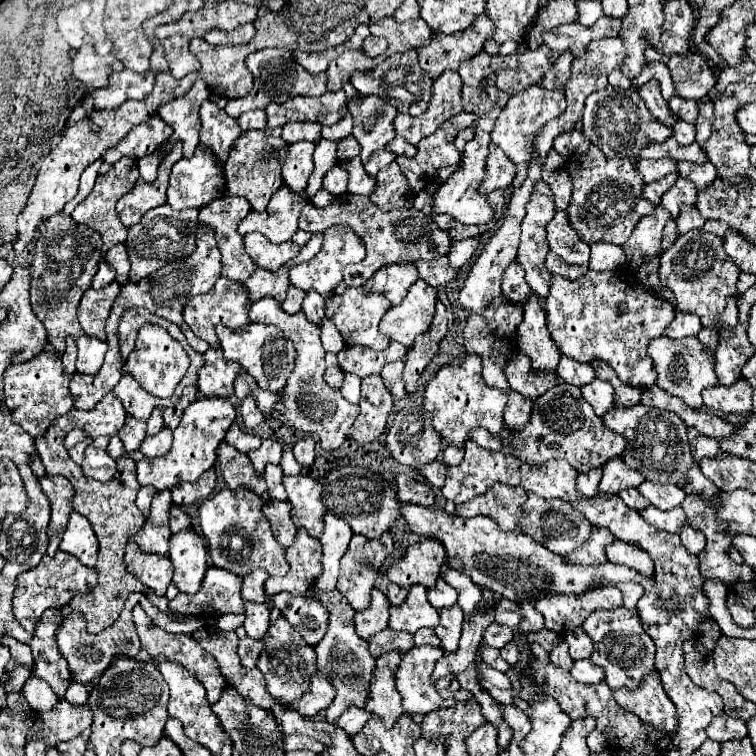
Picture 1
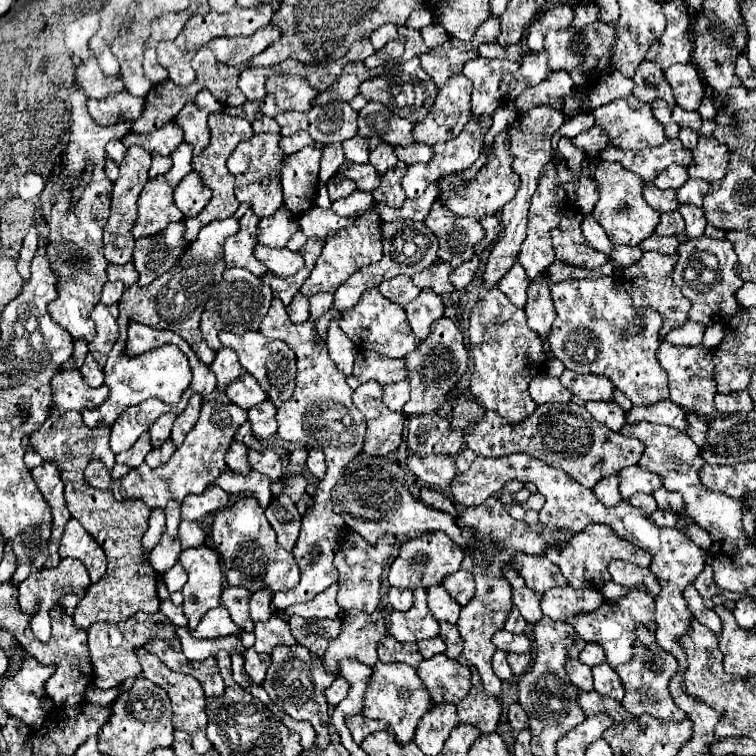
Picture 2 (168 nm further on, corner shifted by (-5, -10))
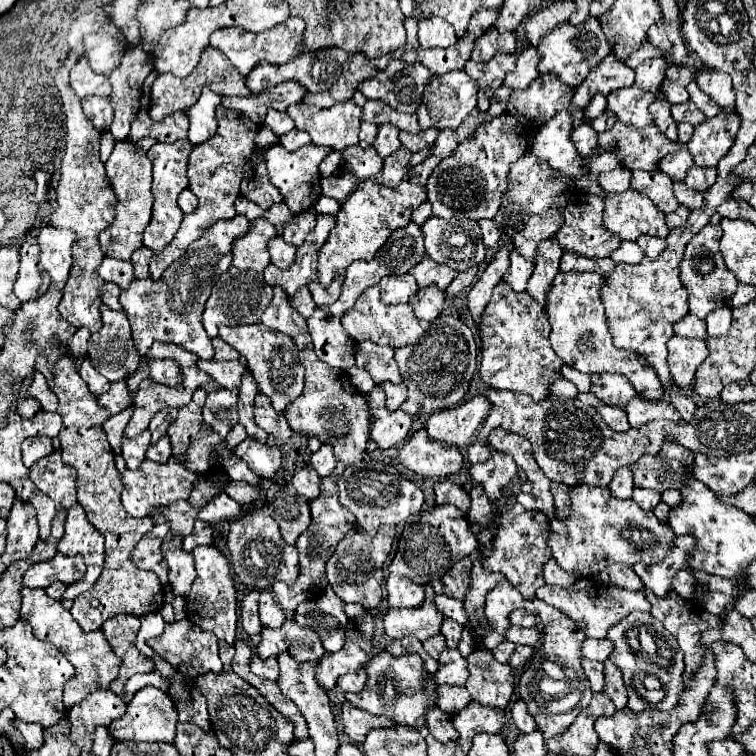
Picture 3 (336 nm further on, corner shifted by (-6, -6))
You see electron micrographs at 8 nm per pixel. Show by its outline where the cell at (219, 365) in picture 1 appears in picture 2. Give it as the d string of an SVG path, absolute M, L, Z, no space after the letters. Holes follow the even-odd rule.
M221 348L209 368L217 376L217 390L219 392L225 392L227 386L231 382L235 382L237 376L241 376L241 370L243 370L241 364L239 364L237 354L233 350L229 350L229 348Z

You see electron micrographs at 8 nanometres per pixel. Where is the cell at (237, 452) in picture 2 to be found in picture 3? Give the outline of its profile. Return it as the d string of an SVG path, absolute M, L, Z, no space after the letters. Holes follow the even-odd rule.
M236 424L236 426L228 432L228 436L226 436L226 444L228 444L228 448L234 448L234 446L238 446L244 438L246 438L246 430L242 428L242 424Z

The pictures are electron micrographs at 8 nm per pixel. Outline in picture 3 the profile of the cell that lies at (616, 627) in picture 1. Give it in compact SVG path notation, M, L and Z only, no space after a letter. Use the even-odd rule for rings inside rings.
M542 586L536 590L536 596L542 598L544 602L552 604L554 608L558 608L560 612L564 612L566 616L570 616L578 626L582 626L584 634L588 638L604 638L608 628L618 624L618 620L622 620L624 616L628 616L632 610L650 610L650 602L644 596L644 590L622 590L622 588L590 588L590 590L578 590L578 592L568 592L564 588L554 588L554 586Z

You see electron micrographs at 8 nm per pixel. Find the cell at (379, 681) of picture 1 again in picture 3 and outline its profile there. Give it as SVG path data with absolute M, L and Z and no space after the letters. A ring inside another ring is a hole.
M382 650L370 658L370 662L364 666L368 672L368 682L360 692L348 692L346 700L354 704L360 710L368 710L376 716L386 716L394 720L396 724L410 726L410 728L422 728L426 726L426 708L434 704L434 680L428 680L428 686L424 688L424 666L422 658L418 654L402 654L392 656L388 650Z

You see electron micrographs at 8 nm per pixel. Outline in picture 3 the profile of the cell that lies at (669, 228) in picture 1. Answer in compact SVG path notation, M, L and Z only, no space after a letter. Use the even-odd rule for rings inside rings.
M640 236L638 240L638 246L644 250L644 254L648 256L648 258L656 258L658 254L662 254L662 250L666 248L666 242L662 240L662 238L656 238L656 236Z

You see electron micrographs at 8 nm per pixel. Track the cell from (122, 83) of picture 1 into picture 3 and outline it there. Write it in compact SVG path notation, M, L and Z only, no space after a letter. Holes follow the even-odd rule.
M100 96L82 98L82 110L88 116L88 120L94 124L96 130L106 132L110 128L110 124L112 124L110 98L100 98Z

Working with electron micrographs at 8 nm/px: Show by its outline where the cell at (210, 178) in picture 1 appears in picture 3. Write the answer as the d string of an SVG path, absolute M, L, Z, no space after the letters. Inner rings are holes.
M186 188L186 190L180 194L180 198L178 198L178 206L182 208L184 214L192 214L192 212L198 208L198 198Z

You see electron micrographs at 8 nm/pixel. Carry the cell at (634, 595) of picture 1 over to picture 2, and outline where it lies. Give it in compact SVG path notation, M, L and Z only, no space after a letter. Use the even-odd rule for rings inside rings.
M589 524L585 532L579 532L577 536L573 536L571 544L567 544L565 548L549 548L545 556L561 568L571 588L597 588L597 590L603 588L607 582L611 582L611 576L607 572L607 566L611 560L619 558L637 566L651 564L651 556L647 552L633 548L633 544L629 544L627 540L621 540L617 534L613 534L611 528L605 528L605 524Z

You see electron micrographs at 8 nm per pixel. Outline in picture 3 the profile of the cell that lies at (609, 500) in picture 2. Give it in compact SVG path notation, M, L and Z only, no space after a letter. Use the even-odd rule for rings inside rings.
M618 468L618 472L614 474L614 480L610 482L610 492L614 492L614 498L630 498L632 490L634 490L632 470Z

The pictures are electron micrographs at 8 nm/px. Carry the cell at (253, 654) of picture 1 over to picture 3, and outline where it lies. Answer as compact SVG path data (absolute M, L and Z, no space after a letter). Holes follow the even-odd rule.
M252 656L250 670L252 670L256 676L268 678L268 680L278 680L278 676L280 676L278 658L276 658L276 656L270 656L270 658L266 658L266 660L262 660L260 656Z

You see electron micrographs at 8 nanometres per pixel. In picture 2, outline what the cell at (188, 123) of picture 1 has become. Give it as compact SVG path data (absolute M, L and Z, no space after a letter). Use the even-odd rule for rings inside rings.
M201 90L185 108L177 114L175 122L185 132L185 142L193 146L193 156L199 156L209 144L209 128L207 128L207 116L213 112L221 112L223 106L211 96L209 90Z

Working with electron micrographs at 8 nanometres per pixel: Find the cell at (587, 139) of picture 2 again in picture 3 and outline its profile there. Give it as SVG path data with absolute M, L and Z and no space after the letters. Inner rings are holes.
M606 110L606 112L602 112L600 116L596 116L596 118L592 120L592 128L594 128L596 132L606 132L606 130L610 130L610 128L614 126L616 120L618 120L616 114L610 112L610 110Z

